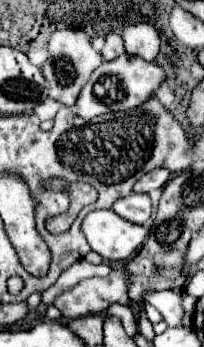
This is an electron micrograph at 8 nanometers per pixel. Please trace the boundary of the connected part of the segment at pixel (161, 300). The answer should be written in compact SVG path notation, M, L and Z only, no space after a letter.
M159 291L159 293L145 293L143 301L151 303L167 321L169 327L180 327L183 319L183 307L181 307L181 295L175 291Z

